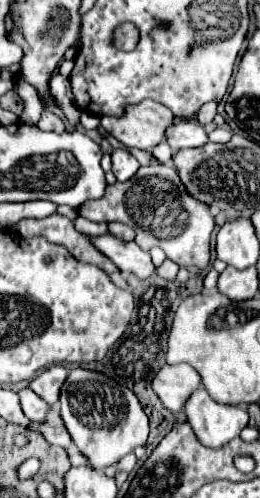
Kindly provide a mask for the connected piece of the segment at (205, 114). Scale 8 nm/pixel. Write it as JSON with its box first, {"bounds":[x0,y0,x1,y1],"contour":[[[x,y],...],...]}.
{"bounds":[198,103,216,125],"contour":[[[206,103],[206,105],[202,105],[200,107],[200,111],[198,111],[198,121],[202,123],[202,125],[208,125],[208,123],[212,123],[212,119],[214,119],[214,115],[216,115],[216,103]]]}

